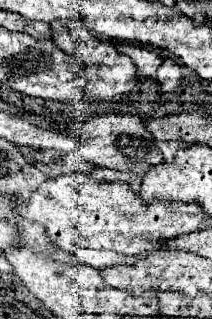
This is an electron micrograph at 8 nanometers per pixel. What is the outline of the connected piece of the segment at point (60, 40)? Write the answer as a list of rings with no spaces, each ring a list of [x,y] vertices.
[[[52,22],[50,26],[54,28],[54,44],[56,44],[62,52],[66,52],[66,54],[74,56],[74,54],[76,54],[76,50],[78,50],[78,46],[76,46],[76,42],[72,40],[70,30],[68,30],[62,22]]]

